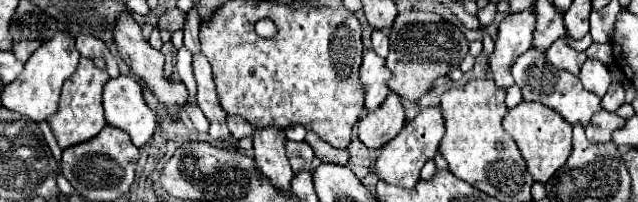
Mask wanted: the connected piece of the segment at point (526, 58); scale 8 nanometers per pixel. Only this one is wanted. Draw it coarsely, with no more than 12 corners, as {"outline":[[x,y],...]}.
{"outline":[[529,49],[513,63],[523,101],[587,125],[601,99]]}

